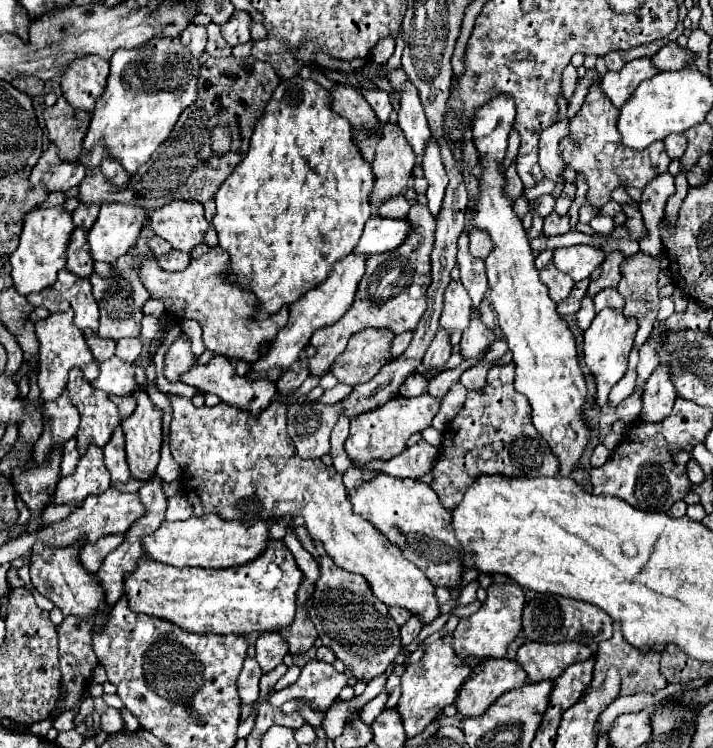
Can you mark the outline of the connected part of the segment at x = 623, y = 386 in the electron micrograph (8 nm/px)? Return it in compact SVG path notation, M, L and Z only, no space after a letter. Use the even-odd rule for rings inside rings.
M627 369L627 373L623 375L623 379L611 389L611 395L609 395L609 403L615 407L619 405L625 397L629 397L635 389L635 381L637 381L637 369Z

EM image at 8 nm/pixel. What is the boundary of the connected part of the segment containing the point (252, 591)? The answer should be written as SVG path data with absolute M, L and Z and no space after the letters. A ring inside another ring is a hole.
M269 541L267 551L257 557L257 561L249 565L241 565L237 569L173 569L169 565L157 565L157 561L149 561L149 557L141 555L137 561L137 569L125 577L125 597L129 601L131 611L145 613L151 617L165 619L189 633L219 633L219 635L247 635L253 631L281 631L291 625L295 617L295 593L301 585L303 573L295 565L291 551L283 541Z

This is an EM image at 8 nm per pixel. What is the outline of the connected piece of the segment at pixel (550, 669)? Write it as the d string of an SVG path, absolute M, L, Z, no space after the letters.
M527 641L517 651L517 663L527 671L529 683L545 679L557 679L569 665L587 661L593 651L587 645L561 641L561 643L537 643Z

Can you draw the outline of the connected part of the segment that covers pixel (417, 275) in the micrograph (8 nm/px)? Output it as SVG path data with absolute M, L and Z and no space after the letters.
M415 203L409 211L409 221L413 225L413 235L393 253L373 255L367 259L367 271L359 283L357 295L349 311L335 321L333 325L327 325L325 329L317 329L311 337L311 345L317 349L317 355L309 359L309 371L315 377L321 377L329 371L331 363L345 351L347 341L351 335L367 329L367 327L387 327L395 335L413 331L427 309L427 287L431 281L431 249L433 249L433 237L435 237L435 217L429 213L425 205Z

